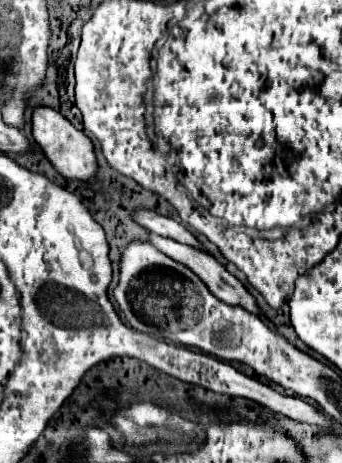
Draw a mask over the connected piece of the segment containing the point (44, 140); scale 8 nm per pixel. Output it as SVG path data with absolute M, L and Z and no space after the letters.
M36 106L32 110L32 138L42 148L42 154L50 160L54 170L68 180L94 180L98 174L98 162L94 154L94 144L84 132L76 130L58 110L48 106Z

